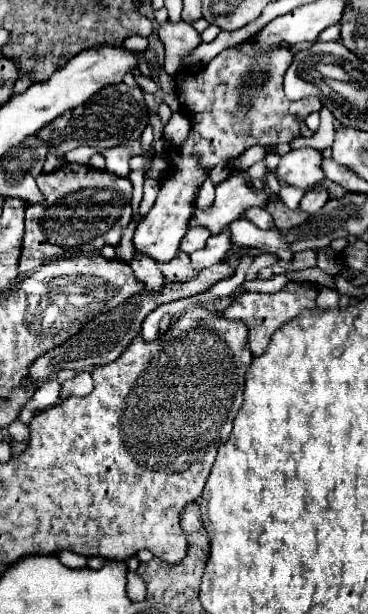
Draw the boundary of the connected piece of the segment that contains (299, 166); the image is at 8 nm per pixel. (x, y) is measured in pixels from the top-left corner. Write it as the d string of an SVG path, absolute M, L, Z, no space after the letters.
M293 149L281 157L281 163L275 173L287 185L309 189L325 177L321 171L321 159L323 155L317 149Z

